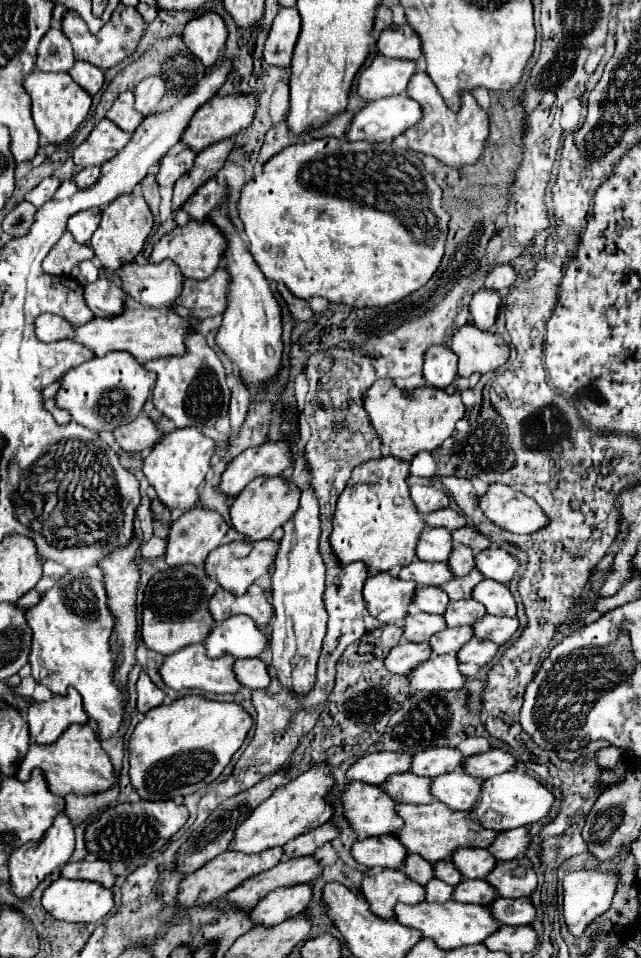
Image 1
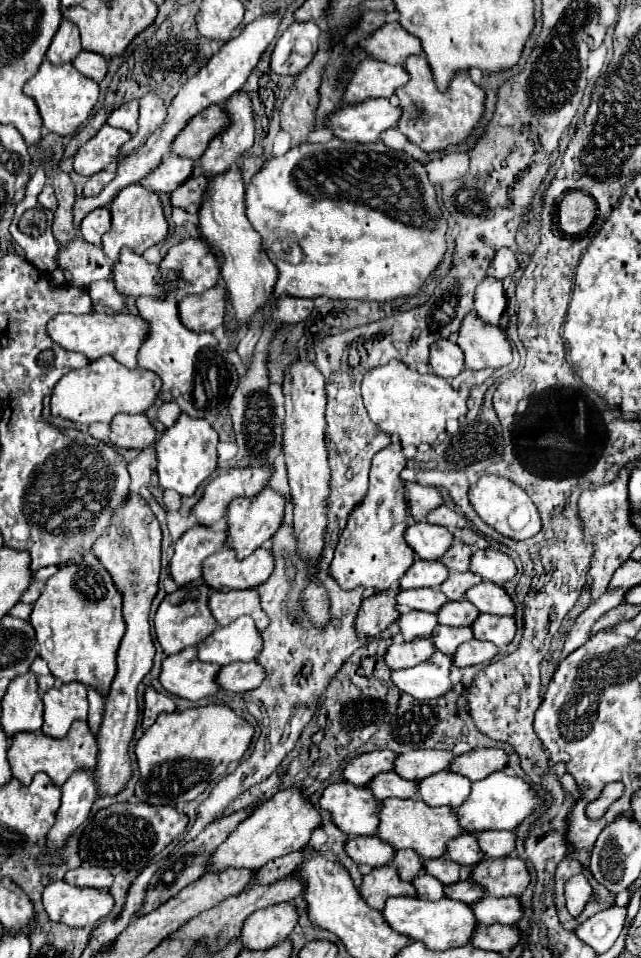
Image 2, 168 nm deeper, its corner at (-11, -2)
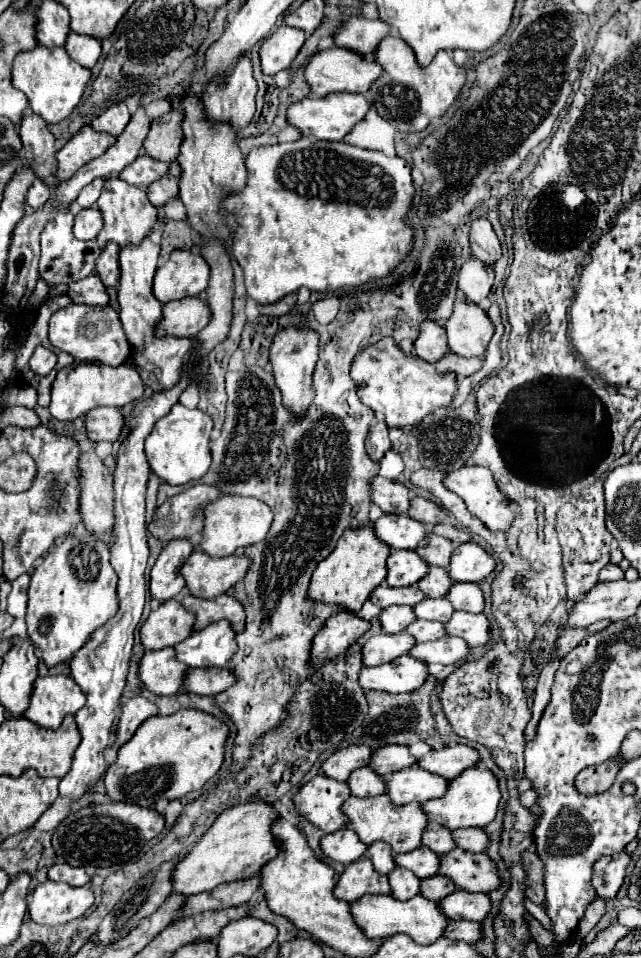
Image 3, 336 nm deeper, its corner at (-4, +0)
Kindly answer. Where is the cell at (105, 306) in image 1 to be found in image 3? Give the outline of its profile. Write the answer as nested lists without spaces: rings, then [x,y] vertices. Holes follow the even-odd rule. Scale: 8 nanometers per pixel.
[[[96,274],[68,284],[68,296],[76,304],[96,304],[96,306],[108,304],[108,292]]]

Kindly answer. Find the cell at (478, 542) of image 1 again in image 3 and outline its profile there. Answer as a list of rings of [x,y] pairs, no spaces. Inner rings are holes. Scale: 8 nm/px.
[[[436,524],[432,528],[432,532],[436,532],[438,536],[444,536],[444,538],[456,542],[456,544],[458,542],[466,542],[466,532],[460,530],[460,528],[456,528],[456,526],[452,526],[452,524]]]

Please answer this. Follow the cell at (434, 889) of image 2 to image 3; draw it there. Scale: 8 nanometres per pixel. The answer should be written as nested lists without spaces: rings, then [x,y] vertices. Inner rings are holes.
[[[394,868],[388,874],[388,880],[390,880],[390,888],[392,888],[390,894],[398,900],[408,900],[420,892],[420,878],[416,878],[412,872],[408,872],[404,868]]]

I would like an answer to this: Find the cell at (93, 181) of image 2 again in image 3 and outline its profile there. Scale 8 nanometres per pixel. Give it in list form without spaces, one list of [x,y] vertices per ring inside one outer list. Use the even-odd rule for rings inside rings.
[[[100,178],[100,180],[94,180],[92,184],[88,184],[88,186],[80,192],[80,196],[78,196],[76,202],[78,202],[82,208],[94,206],[96,200],[98,200],[98,196],[100,196],[100,192],[102,192],[102,186],[104,186],[104,180],[102,180],[102,178]]]

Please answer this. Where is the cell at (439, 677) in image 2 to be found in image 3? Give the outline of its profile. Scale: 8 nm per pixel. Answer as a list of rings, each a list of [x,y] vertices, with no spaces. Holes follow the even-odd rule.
[[[404,654],[388,664],[376,668],[362,668],[358,684],[364,690],[382,690],[398,694],[398,692],[414,692],[424,684],[426,678],[428,678],[426,664],[422,660]]]

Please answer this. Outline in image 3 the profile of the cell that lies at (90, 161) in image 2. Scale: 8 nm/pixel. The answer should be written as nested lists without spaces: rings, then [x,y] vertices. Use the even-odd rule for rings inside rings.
[[[86,124],[76,136],[68,140],[68,144],[56,152],[56,178],[58,180],[68,180],[78,168],[94,160],[96,156],[104,154],[112,144],[116,142],[114,136],[108,136],[104,132],[94,132],[90,124]]]

